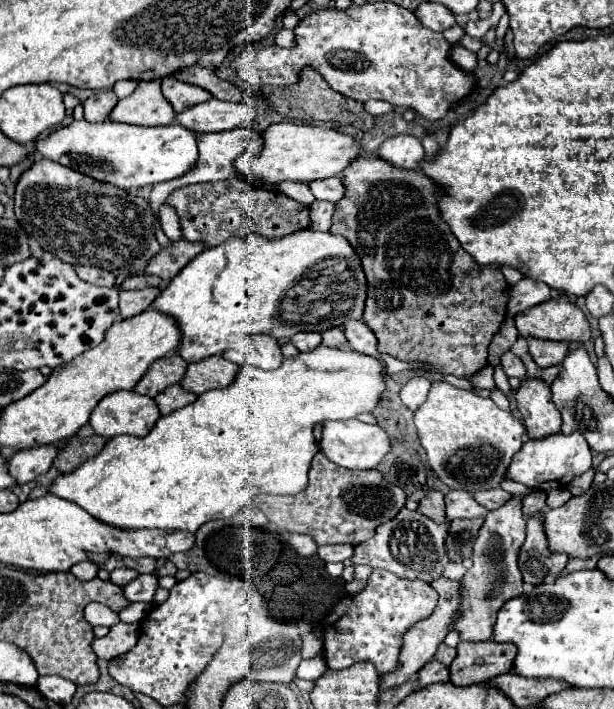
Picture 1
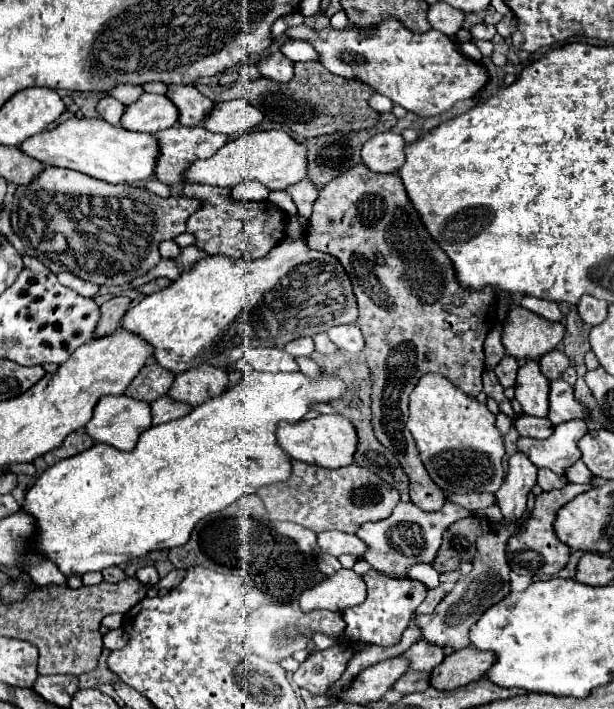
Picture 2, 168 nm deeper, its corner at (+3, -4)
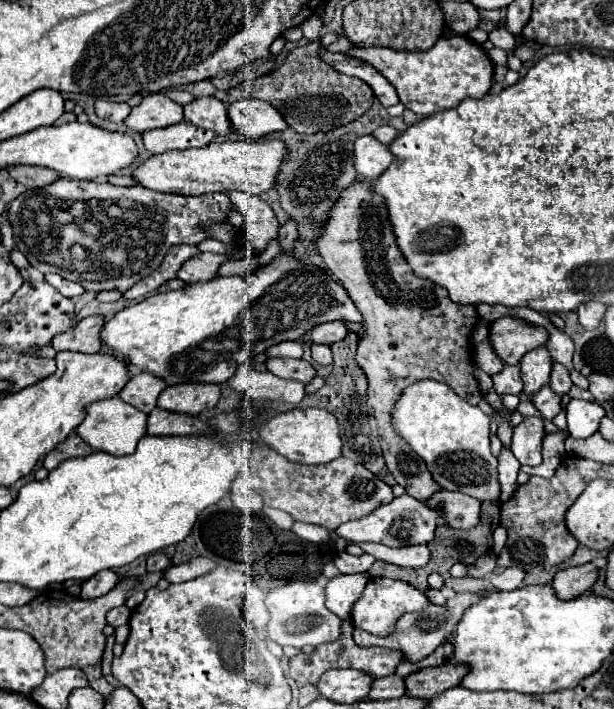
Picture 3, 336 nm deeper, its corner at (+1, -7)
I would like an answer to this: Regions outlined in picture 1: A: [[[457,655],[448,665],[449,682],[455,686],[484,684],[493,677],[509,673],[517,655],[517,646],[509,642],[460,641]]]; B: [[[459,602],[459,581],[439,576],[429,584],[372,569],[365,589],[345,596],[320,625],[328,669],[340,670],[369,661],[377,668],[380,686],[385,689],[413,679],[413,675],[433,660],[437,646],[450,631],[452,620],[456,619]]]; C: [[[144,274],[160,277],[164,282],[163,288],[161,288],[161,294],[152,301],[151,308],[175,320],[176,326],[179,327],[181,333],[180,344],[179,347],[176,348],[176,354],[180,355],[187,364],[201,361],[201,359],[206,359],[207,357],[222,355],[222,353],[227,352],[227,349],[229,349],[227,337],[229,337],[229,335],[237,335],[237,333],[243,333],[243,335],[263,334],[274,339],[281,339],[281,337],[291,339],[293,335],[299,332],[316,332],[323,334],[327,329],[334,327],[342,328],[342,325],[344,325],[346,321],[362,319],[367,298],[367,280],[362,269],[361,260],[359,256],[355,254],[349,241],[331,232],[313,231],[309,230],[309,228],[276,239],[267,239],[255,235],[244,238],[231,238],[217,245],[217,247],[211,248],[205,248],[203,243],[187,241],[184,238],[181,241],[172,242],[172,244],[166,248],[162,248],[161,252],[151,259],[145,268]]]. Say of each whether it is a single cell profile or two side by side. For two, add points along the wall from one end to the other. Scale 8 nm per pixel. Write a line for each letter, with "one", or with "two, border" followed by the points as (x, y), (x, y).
A: one
B: two, border (430, 583), (437, 594), (434, 608), (403, 635), (397, 667), (380, 676)
C: two, border (206, 248), (185, 266), (164, 285)

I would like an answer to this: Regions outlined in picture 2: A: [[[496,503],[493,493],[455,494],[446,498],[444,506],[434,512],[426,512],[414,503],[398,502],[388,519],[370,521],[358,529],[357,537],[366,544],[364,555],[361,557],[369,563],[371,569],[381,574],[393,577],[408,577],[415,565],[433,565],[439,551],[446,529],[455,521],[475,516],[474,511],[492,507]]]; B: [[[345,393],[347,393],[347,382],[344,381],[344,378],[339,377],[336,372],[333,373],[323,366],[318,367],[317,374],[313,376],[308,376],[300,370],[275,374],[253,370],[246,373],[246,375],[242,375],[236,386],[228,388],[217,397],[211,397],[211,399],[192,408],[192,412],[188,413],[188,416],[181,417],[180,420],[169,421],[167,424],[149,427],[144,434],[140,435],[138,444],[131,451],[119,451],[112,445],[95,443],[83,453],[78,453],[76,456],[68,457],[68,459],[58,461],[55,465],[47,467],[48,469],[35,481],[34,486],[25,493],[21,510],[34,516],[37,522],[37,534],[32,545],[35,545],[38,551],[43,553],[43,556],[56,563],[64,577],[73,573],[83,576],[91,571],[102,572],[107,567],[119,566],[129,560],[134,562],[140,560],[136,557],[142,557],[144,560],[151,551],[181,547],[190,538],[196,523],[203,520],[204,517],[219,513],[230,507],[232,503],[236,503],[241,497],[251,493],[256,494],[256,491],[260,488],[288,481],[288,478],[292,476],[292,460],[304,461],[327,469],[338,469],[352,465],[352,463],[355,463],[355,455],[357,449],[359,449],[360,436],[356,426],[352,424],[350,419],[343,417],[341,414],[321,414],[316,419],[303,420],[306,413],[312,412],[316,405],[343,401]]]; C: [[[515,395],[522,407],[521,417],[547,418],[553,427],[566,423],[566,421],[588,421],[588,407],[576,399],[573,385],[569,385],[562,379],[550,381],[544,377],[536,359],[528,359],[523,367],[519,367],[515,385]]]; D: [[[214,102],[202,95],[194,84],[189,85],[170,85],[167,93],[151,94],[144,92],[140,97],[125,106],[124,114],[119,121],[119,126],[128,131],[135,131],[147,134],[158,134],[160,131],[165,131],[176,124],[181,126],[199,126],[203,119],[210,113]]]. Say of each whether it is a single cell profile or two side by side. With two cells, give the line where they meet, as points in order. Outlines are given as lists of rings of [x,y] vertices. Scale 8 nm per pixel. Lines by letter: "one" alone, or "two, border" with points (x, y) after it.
A: two, border (449, 497), (455, 503), (461, 504), (473, 512)
B: two, border (302, 420), (294, 424), (283, 422), (276, 431), (277, 442), (292, 459)
C: two, border (550, 381), (547, 399), (547, 418)
D: two, border (165, 94), (177, 111), (177, 123)

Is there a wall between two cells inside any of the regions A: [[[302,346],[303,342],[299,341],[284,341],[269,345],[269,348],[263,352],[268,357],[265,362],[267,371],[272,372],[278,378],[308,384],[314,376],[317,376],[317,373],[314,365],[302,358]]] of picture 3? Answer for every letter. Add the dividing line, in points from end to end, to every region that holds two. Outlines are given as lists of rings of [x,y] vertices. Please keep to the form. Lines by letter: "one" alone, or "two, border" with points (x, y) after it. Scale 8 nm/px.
A: two, border (268, 358), (272, 356), (301, 358)

